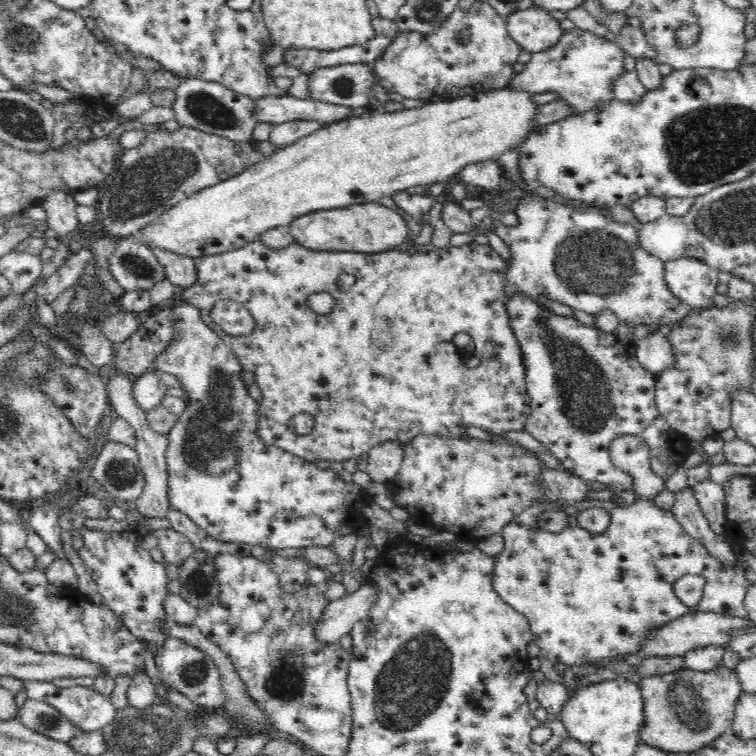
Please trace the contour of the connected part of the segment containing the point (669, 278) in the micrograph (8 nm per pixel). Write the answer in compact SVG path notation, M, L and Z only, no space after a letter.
M678 257L663 264L663 279L668 290L690 310L714 310L718 273L703 260Z

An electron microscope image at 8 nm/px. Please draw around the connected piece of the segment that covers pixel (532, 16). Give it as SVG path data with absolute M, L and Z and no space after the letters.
M532 6L516 9L505 16L507 35L528 52L540 52L550 48L564 32L550 12Z

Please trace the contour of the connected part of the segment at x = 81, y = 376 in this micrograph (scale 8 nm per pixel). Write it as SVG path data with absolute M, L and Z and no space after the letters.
M63 362L60 368L52 370L48 376L47 382L43 385L44 392L54 399L58 407L62 407L64 414L74 423L76 431L82 435L94 434L108 408L107 386L101 378L78 365L67 366Z

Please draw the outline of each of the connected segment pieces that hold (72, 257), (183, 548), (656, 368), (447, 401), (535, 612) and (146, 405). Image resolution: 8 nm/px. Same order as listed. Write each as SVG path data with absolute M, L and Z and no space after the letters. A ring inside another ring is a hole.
M87 247L75 248L46 283L42 285L40 282L38 283L35 289L37 294L42 295L46 302L51 304L58 293L64 292L77 282L90 260L93 260L90 249Z
M172 528L154 530L152 534L157 538L157 548L162 552L166 565L180 564L195 552L191 540Z
M658 330L637 339L635 355L640 364L654 376L659 376L676 364L676 353L669 334Z
M257 239L246 244L244 248L194 259L196 269L198 269L198 278L194 286L185 288L182 297L198 309L204 324L207 324L231 348L243 370L252 370L254 373L255 381L262 392L260 410L258 410L258 417L260 417L258 433L268 443L286 449L288 452L298 452L298 456L308 461L343 462L354 458L359 460L363 453L368 453L371 448L384 442L397 442L405 445L418 435L462 437L468 426L478 426L494 435L500 435L503 432L520 432L524 430L524 424L530 416L530 396L526 388L526 366L524 366L522 350L514 336L514 329L510 326L510 315L506 306L508 297L506 297L504 284L508 280L508 261L502 259L489 244L480 245L472 242L460 248L451 245L447 247L436 248L426 253L416 249L411 252L392 249L377 253L363 253L314 251L294 243L275 250ZM340 274L352 274L356 278L347 292L338 287ZM318 292L327 292L332 296L334 299L332 312L318 314L310 309L308 296L318 294ZM221 298L232 299L248 308L255 320L254 330L250 334L230 337L211 319L212 305ZM296 414L310 414L314 418L315 426L309 434L300 436L300 434L294 434L294 430L290 432L288 422L293 420Z
M624 435L620 438L613 440L609 446L609 457L613 462L613 465L618 469L624 471L631 478L631 489L634 492L634 502L630 505L617 505L610 503L609 501L601 501L598 506L606 508L610 513L610 526L604 530L604 532L589 532L584 528L581 528L576 522L574 516L569 515L567 526L560 529L558 532L550 532L538 523L539 514L543 507L538 504L532 504L530 508L526 508L522 514L515 516L507 525L501 530L505 545L504 550L495 556L495 566L493 575L493 586L496 593L502 600L511 607L514 611L520 613L528 620L529 629L531 630L532 642L537 644L541 650L541 656L551 661L554 665L558 662L566 664L566 666L584 665L584 664L612 664L614 660L620 662L624 660L624 656L639 656L646 659L645 656L645 643L649 640L652 632L656 632L658 628L662 628L666 624L672 623L674 620L680 619L684 616L695 614L696 612L716 612L718 614L728 614L729 616L738 616L740 618L747 617L748 612L744 603L744 597L748 592L749 586L752 584L745 578L745 571L738 567L734 568L730 566L727 570L721 568L719 562L712 558L705 548L697 541L694 540L682 526L682 523L676 519L676 515L673 512L667 512L662 510L656 505L652 505L652 497L655 497L658 493L664 490L665 480L658 476L655 472L652 472L649 450L647 450L646 444L643 444L639 438L635 436ZM685 575L700 575L706 580L706 586L704 586L704 592L702 592L702 600L698 602L697 606L690 608L686 604L682 604L680 600L675 596L674 585L677 580L683 578Z
M149 370L132 383L132 398L135 405L147 413L161 404L161 400L166 396L167 389L168 386L158 378L156 371Z

